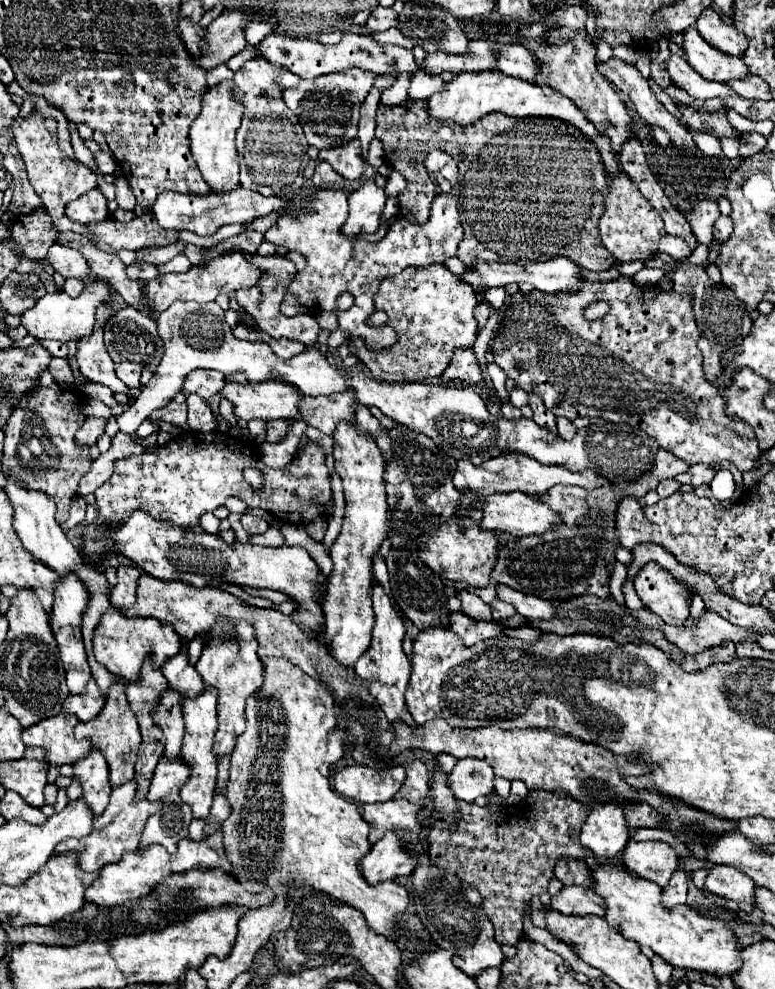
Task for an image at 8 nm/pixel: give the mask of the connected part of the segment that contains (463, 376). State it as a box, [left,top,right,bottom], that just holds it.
[441,347,481,385]

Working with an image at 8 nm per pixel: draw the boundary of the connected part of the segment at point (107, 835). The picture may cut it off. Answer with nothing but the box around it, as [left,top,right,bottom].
[55,779,163,871]

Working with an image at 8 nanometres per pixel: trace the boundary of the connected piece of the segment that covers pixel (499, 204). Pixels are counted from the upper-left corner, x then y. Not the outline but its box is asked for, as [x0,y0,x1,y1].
[375,99,615,271]

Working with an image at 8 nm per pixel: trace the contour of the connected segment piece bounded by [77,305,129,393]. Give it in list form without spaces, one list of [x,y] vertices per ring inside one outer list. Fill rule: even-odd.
[[[101,305],[96,311],[96,324],[91,335],[81,337],[79,345],[77,345],[77,361],[79,361],[79,369],[81,373],[95,383],[101,383],[105,387],[109,387],[111,391],[121,391],[127,393],[129,389],[125,387],[123,381],[117,379],[115,369],[113,369],[113,361],[105,349],[103,343],[103,327],[107,325],[111,315],[115,311],[109,305]]]

